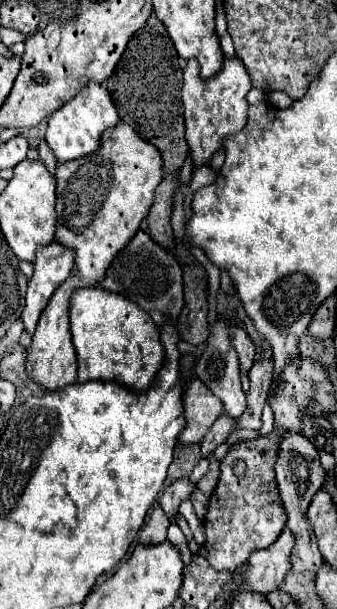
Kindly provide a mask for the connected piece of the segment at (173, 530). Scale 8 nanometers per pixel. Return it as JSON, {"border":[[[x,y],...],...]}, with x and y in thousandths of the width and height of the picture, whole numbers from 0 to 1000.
{"border":[[[522,859],[504,862],[499,869],[496,885],[534,903],[540,916],[549,923],[546,926],[555,928],[564,924],[570,910],[561,903],[558,890]]]}

